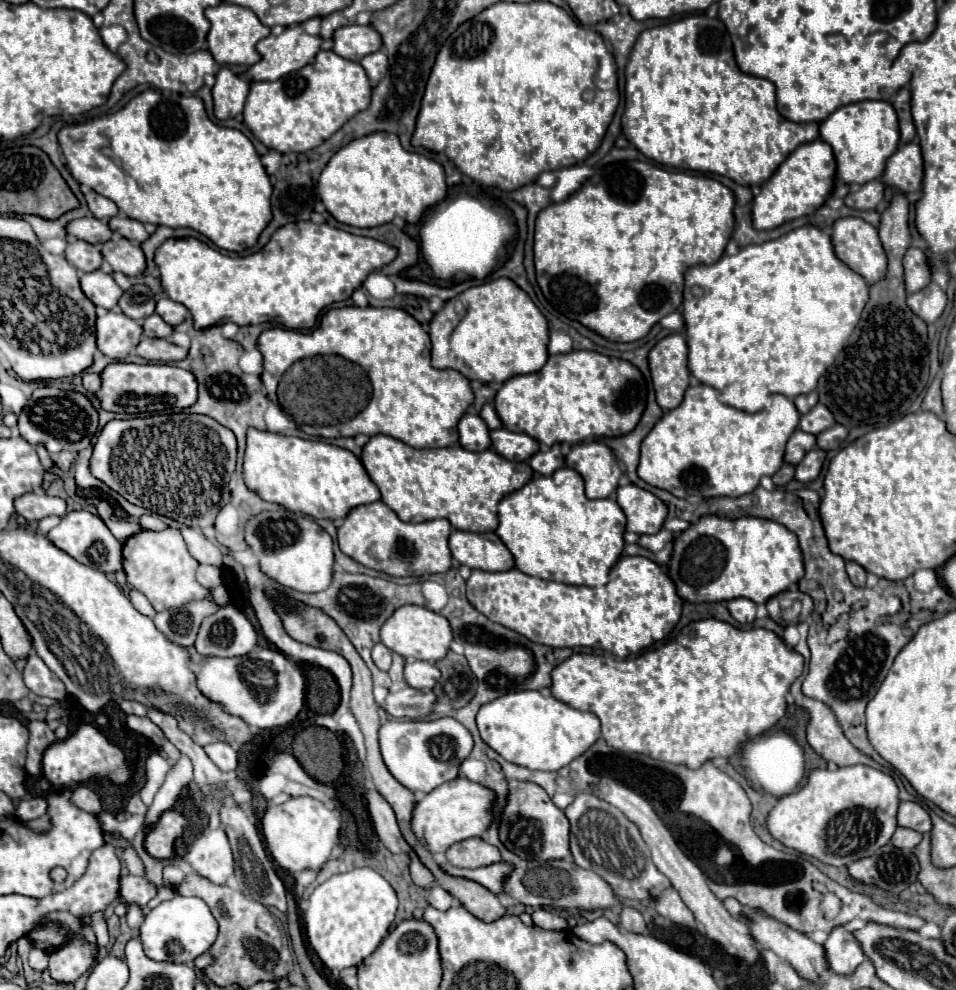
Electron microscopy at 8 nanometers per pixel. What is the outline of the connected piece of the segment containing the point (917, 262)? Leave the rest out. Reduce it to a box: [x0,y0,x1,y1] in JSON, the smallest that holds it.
[904,248,932,292]

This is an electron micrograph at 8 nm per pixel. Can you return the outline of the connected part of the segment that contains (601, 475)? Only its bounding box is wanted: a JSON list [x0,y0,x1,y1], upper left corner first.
[566,442,622,498]

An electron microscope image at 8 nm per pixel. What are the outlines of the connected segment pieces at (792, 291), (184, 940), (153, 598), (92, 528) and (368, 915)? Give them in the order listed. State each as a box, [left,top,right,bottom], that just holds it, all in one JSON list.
[[682,226,868,412],[140,894,218,964],[124,528,230,612],[46,510,122,572],[304,868,398,972]]

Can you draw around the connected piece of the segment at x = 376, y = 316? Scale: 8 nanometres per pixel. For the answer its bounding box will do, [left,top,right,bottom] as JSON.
[258,308,474,448]

